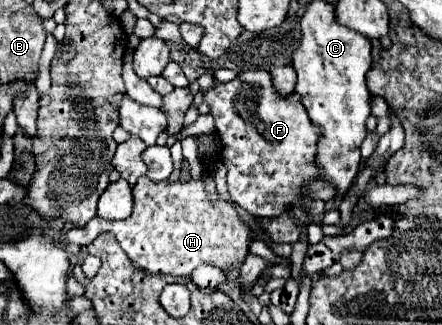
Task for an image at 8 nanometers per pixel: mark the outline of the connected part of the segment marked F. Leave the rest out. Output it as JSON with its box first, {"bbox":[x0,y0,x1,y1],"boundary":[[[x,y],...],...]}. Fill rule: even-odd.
{"bbox":[196,71,318,217],"boundary":[[[206,71],[196,81],[204,91],[204,103],[210,107],[210,113],[216,119],[216,131],[224,145],[224,163],[228,171],[228,191],[232,201],[256,217],[278,217],[292,205],[296,191],[306,181],[318,179],[318,169],[314,165],[318,129],[306,117],[306,109],[300,101],[302,97],[298,97],[296,91],[290,95],[278,93],[268,71],[244,71],[228,83],[216,81],[214,75]]]}

